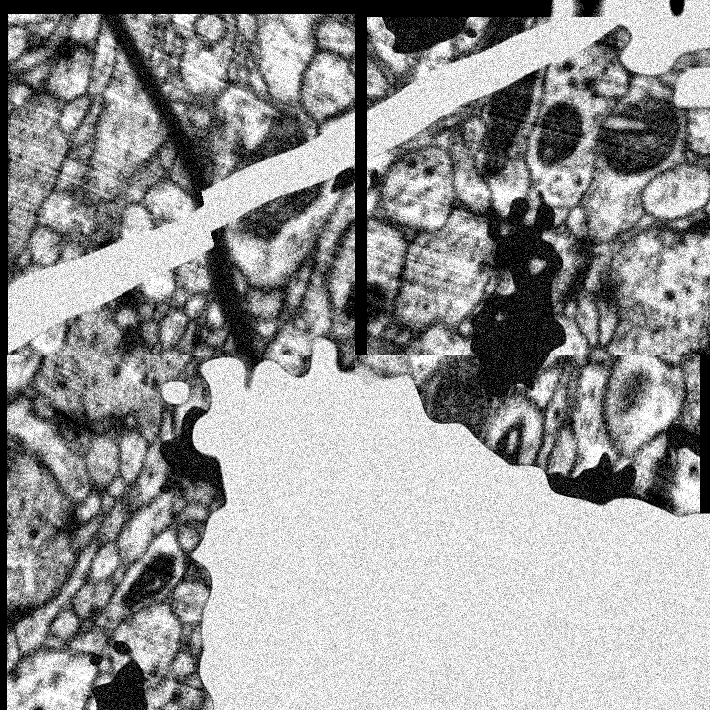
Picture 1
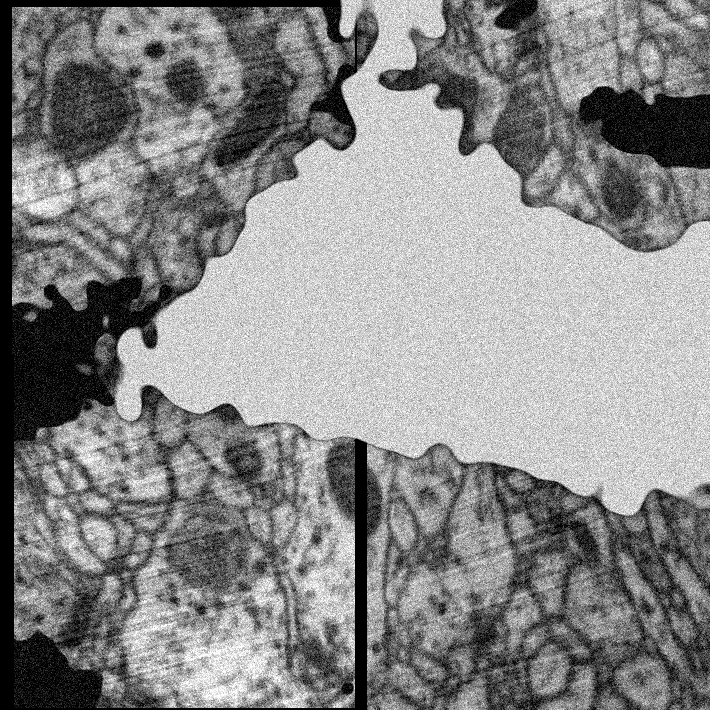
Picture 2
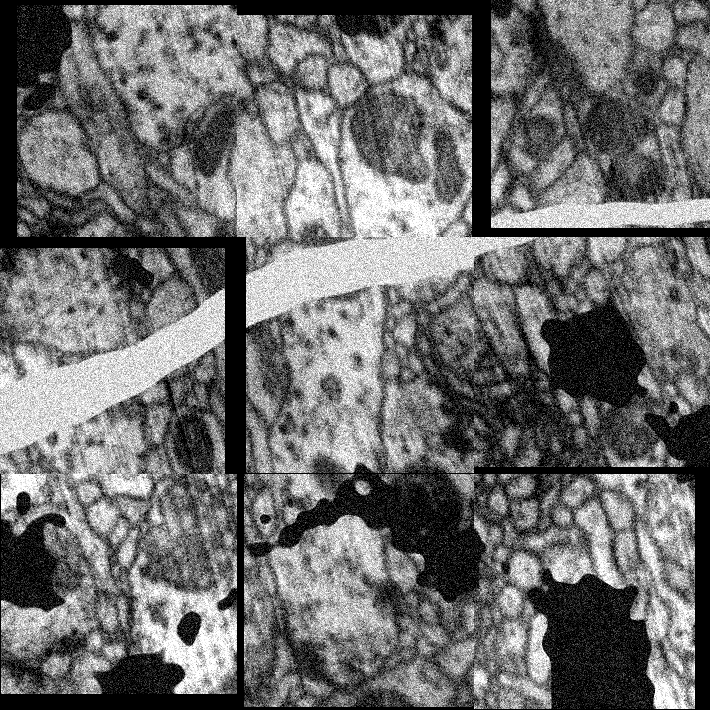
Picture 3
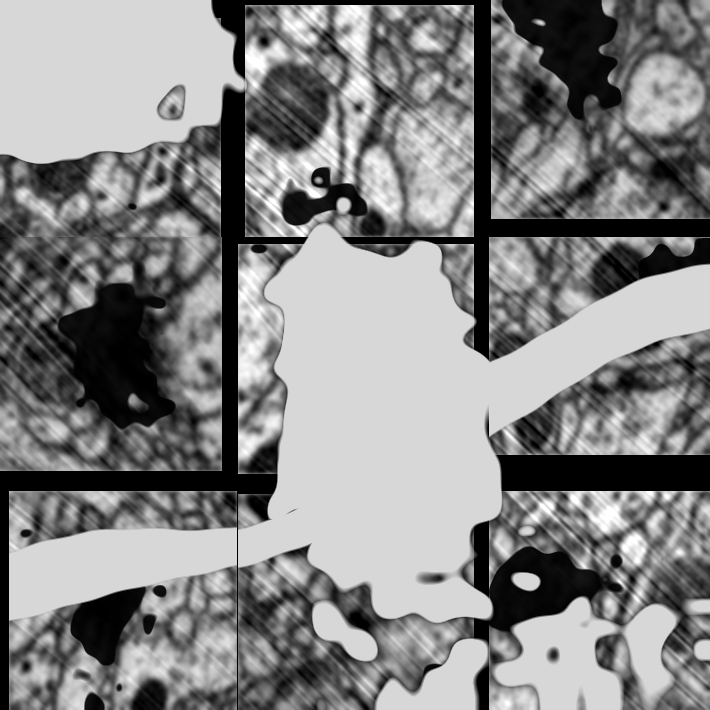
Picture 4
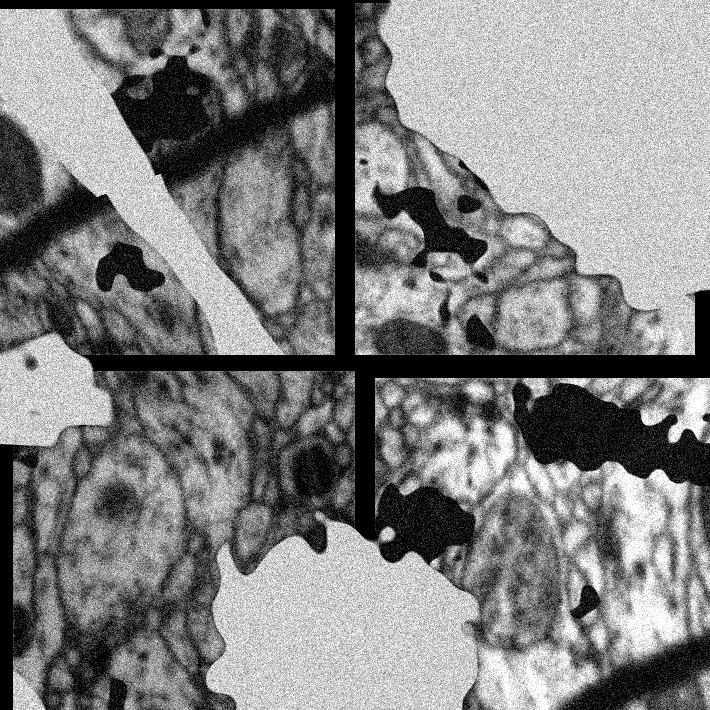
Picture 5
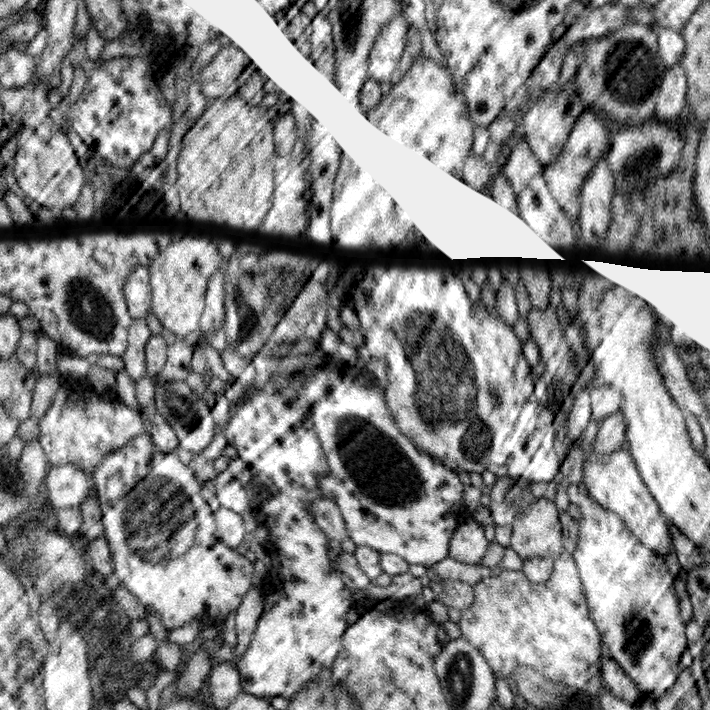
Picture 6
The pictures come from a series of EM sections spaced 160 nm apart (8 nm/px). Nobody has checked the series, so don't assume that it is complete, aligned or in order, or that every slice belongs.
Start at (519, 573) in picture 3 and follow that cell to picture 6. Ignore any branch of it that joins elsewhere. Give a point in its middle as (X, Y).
(469, 544)

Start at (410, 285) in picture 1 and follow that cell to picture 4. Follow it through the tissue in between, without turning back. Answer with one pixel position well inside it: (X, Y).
(437, 145)

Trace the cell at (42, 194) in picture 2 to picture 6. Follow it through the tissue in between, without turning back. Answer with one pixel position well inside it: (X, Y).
(48, 172)

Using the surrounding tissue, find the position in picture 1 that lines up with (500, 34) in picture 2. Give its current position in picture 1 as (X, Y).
(199, 50)

